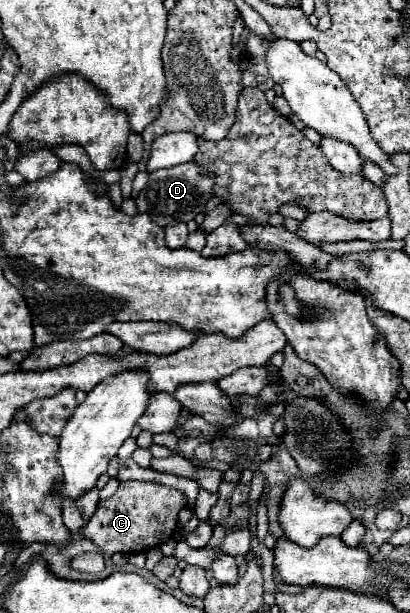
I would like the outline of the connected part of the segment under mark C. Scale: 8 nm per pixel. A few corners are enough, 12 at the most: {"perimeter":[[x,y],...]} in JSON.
{"perimeter":[[123,482],[81,534],[105,554],[173,538],[181,492]]}

